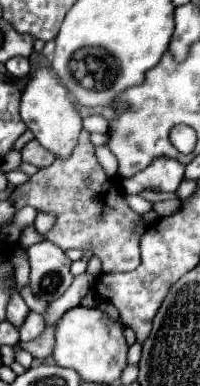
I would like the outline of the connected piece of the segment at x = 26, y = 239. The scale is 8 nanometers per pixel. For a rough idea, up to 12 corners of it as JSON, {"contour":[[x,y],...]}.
{"contour":[[33,226],[21,232],[19,243],[23,248],[41,242],[45,236]]}

